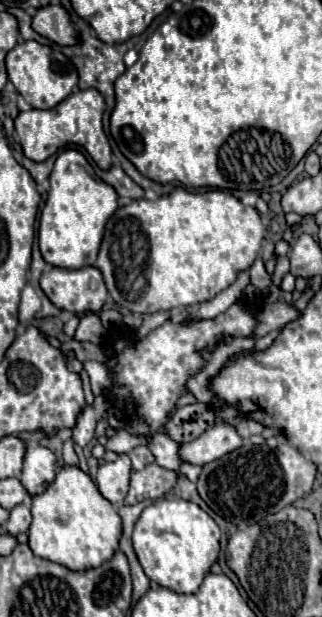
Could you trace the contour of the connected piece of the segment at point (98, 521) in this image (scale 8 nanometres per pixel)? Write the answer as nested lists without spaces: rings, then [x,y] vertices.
[[[64,464],[58,468],[56,478],[48,484],[48,488],[42,494],[32,496],[32,524],[28,530],[32,552],[40,558],[52,558],[52,562],[64,562],[70,570],[86,570],[88,566],[100,566],[100,562],[106,562],[112,558],[112,554],[118,550],[118,540],[122,534],[122,520],[118,516],[118,510],[114,504],[110,504],[98,490],[98,486],[92,482],[92,478],[82,472],[78,466]]]

